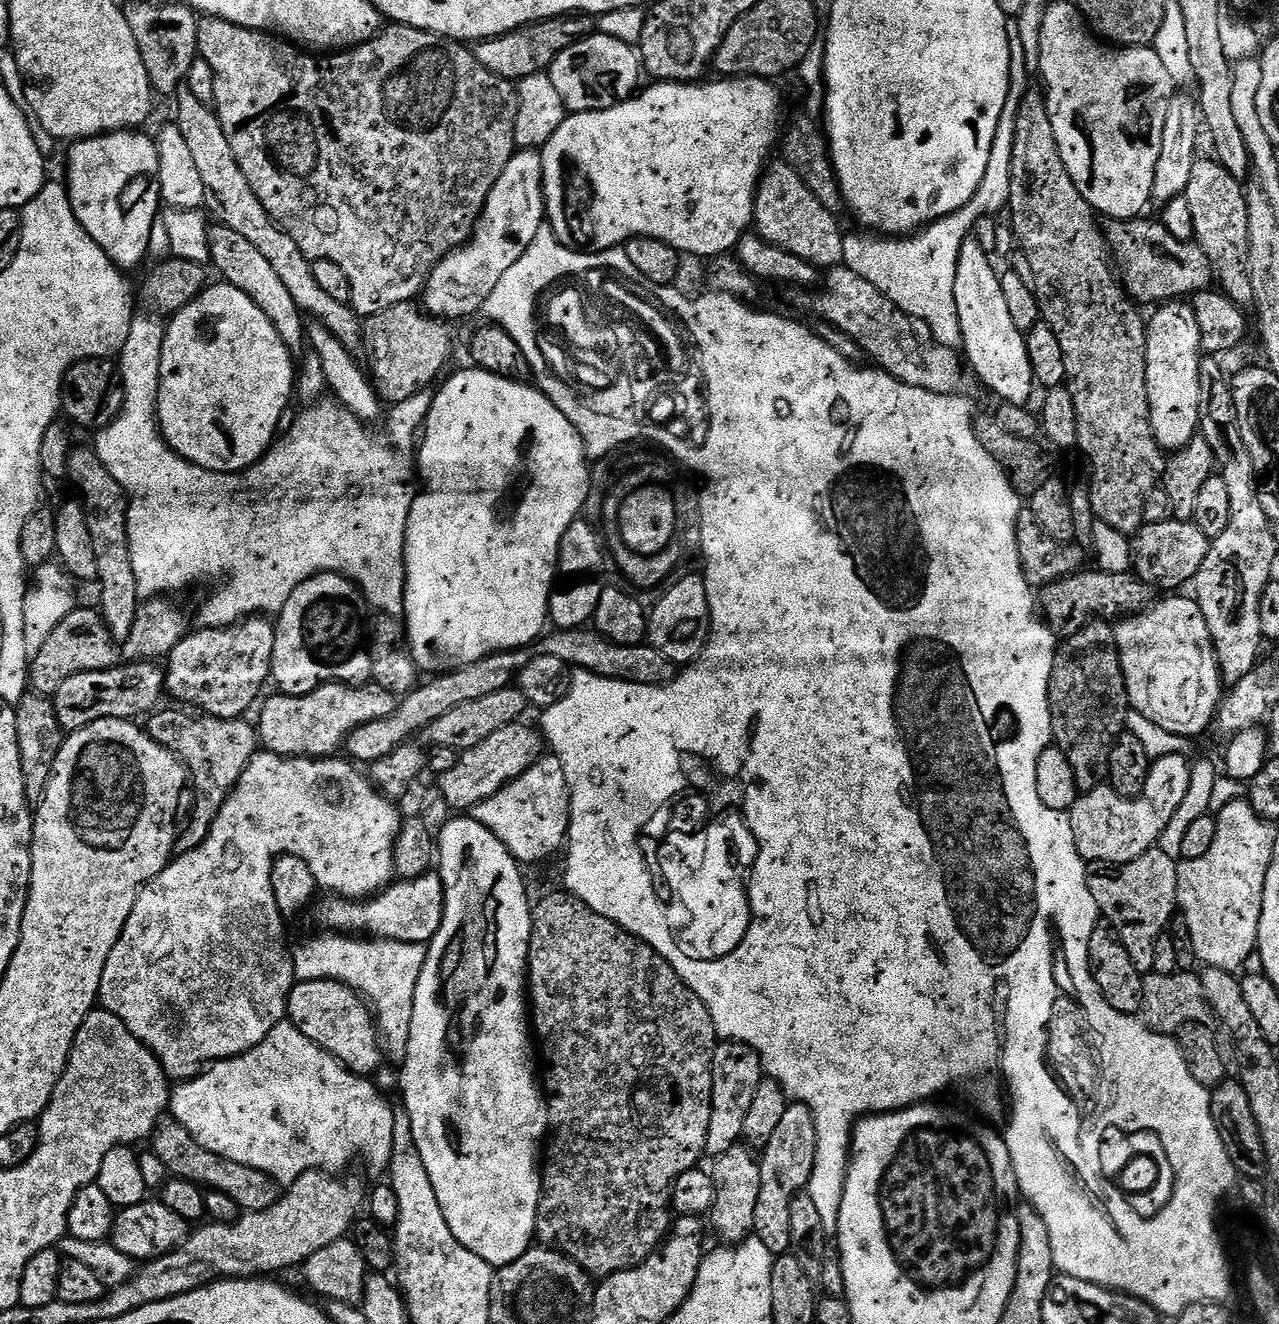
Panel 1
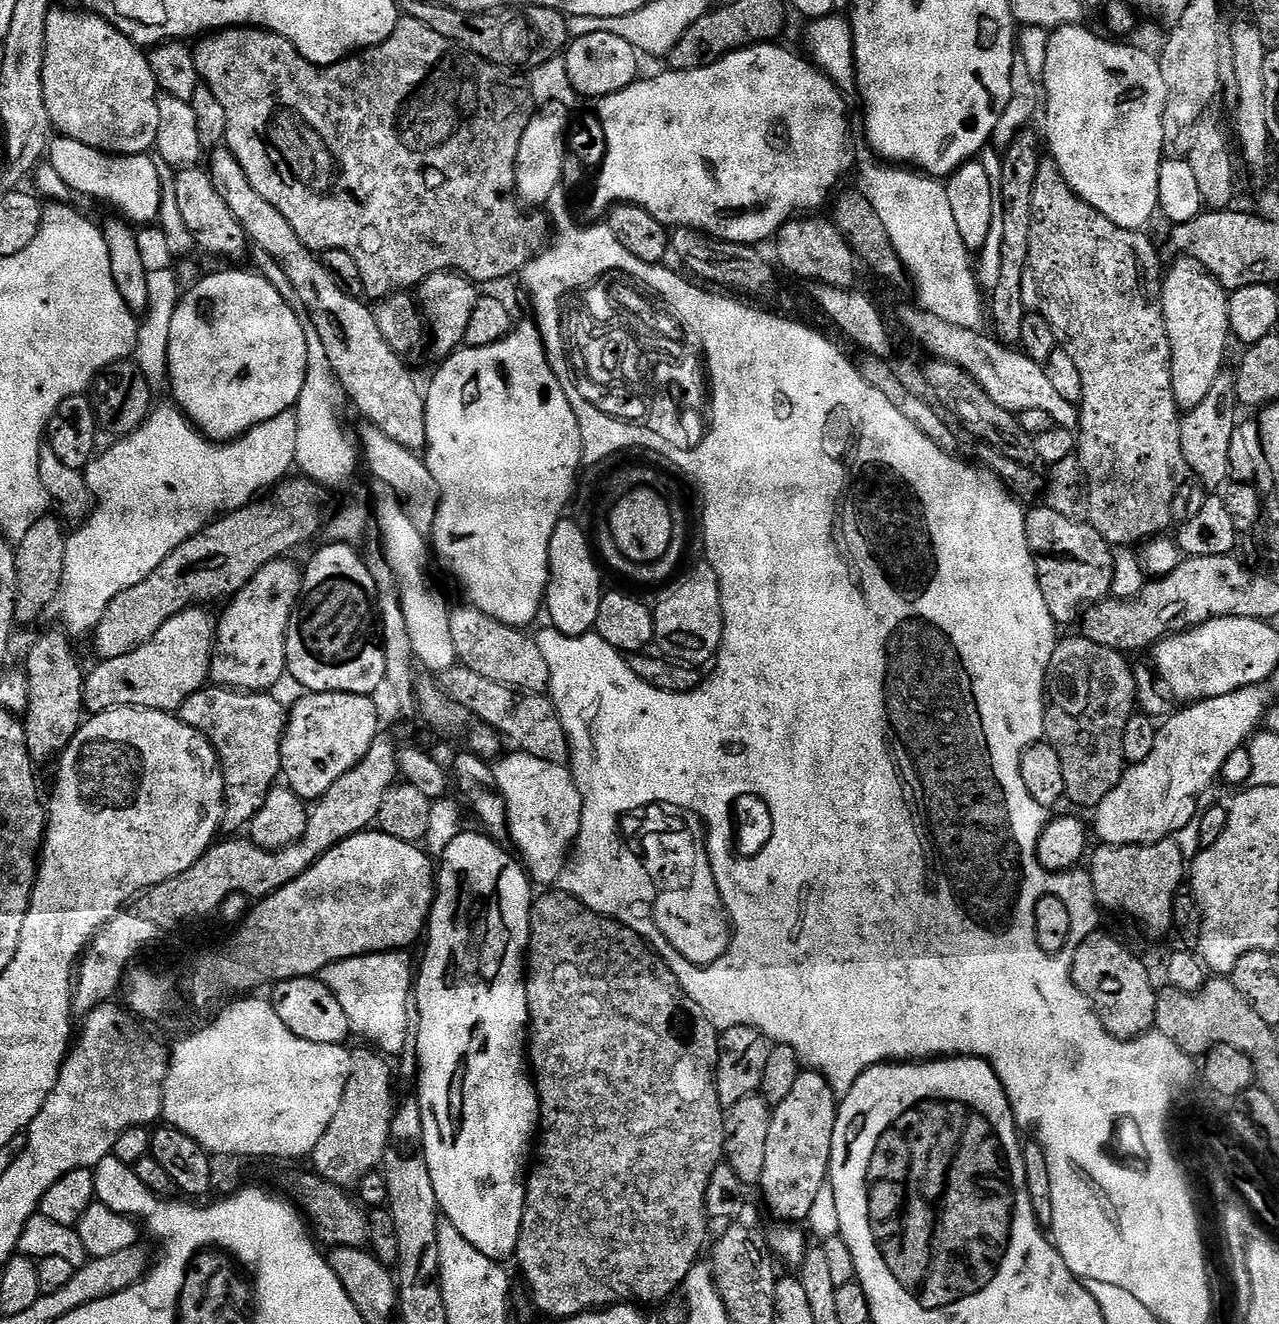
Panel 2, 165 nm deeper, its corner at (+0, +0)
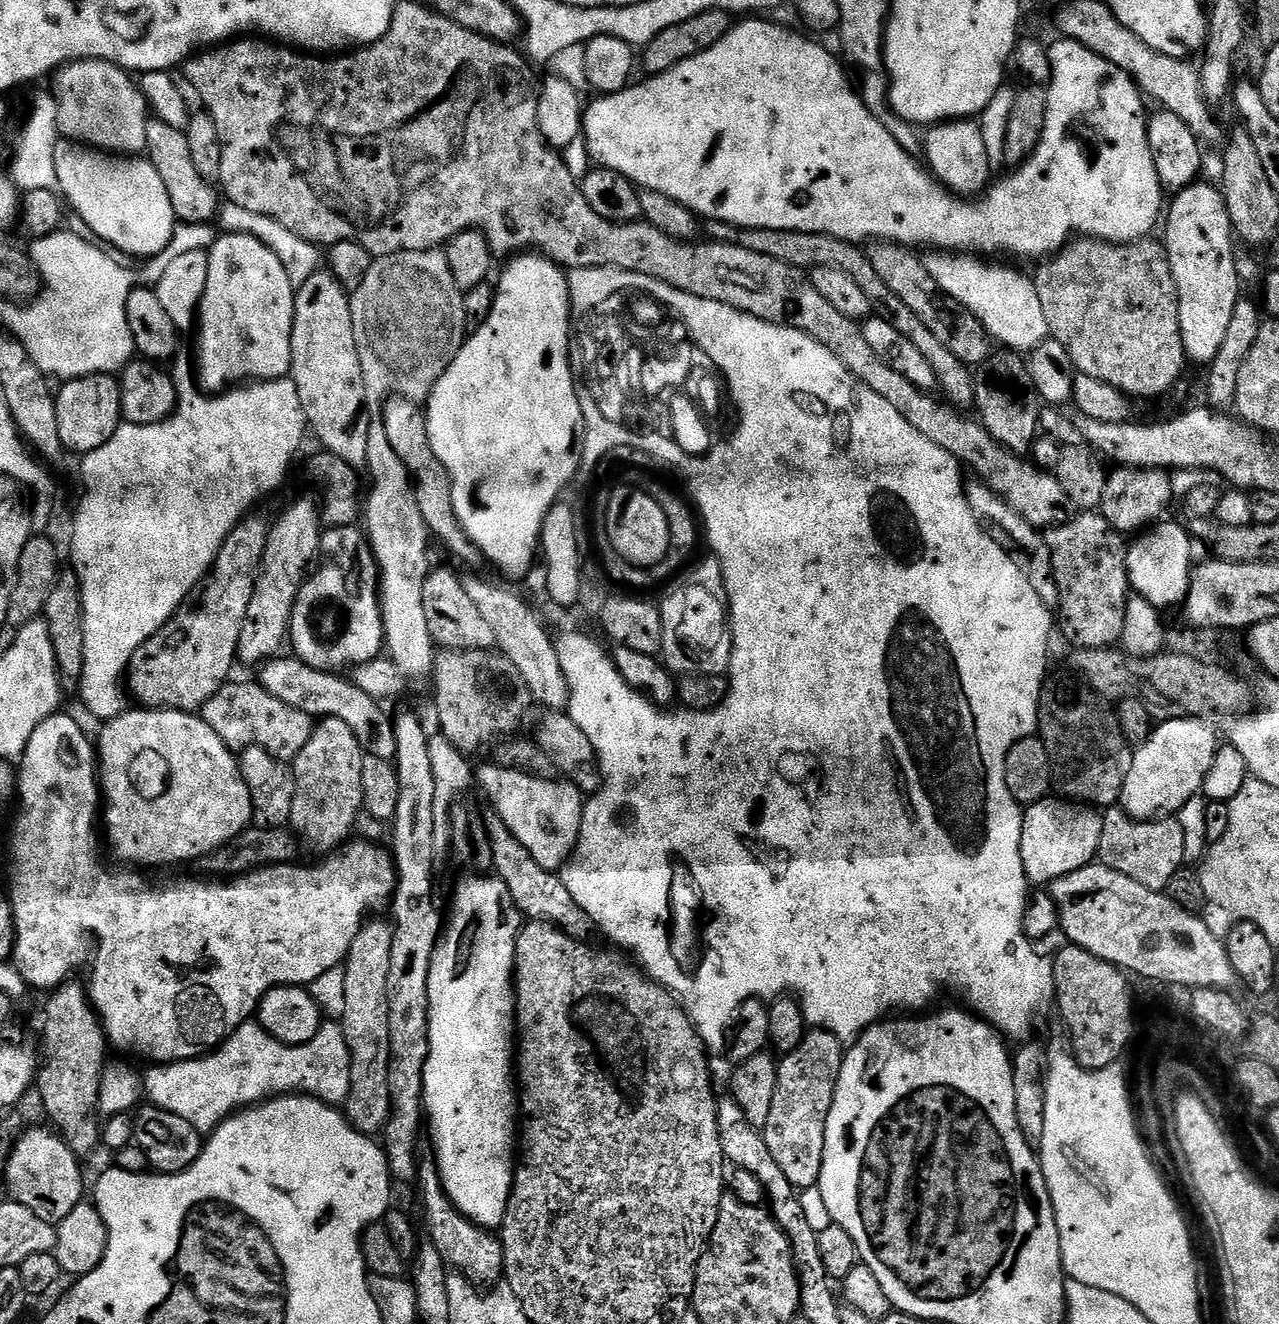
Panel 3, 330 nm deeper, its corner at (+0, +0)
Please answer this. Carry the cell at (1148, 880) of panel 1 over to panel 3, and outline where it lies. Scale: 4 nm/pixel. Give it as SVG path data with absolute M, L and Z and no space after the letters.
M1119 806L1107 809L1103 818L1099 863L1126 874L1126 878L1134 878L1134 882L1142 882L1150 890L1164 892L1170 878L1186 864L1186 841L1179 819L1136 820Z

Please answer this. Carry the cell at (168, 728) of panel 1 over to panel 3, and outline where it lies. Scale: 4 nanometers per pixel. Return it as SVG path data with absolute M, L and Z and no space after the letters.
M229 682L204 703L202 719L226 746L232 749L233 753L239 754L246 748L261 748L266 750L275 760L285 762L295 761L296 755L310 742L314 727L314 717L302 710L294 710L294 706L286 706L274 698L259 684L235 684Z

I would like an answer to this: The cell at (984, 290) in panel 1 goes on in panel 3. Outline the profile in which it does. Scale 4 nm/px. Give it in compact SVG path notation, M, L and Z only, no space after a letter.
M975 119L945 120L943 124L931 125L925 132L928 133L922 136L923 159L933 177L949 192L960 198L975 198L989 187L994 165L986 158L986 141Z

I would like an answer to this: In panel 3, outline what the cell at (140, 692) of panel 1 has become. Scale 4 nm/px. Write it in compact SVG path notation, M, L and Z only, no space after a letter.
M256 514L245 516L224 540L207 576L197 584L184 607L168 619L166 626L162 626L147 642L138 646L138 650L134 650L134 658L128 663L126 688L131 699L133 696L137 700L137 705L196 714L203 709L207 700L214 698L214 694L218 694L218 690L229 683L232 663L235 665L238 660L246 610L250 610L256 580L260 577L269 527L267 519L259 520Z

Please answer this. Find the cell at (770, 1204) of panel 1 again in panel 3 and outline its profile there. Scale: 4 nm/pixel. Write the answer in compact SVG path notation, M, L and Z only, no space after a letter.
M812 1028L805 1031L794 1051L783 1053L776 1065L774 1102L762 1131L774 1162L778 1162L782 1174L786 1174L798 1190L819 1185L826 1146L826 1122L830 1118L830 1106L834 1102L845 1051L845 1045L833 1032Z

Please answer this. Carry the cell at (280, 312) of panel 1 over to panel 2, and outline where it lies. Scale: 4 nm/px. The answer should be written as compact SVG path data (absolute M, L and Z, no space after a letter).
M193 166L179 169L175 173L172 185L178 214L182 214L182 222L186 222L186 227L194 238L196 248L201 253L223 257L228 262L236 262L239 261L236 259L247 248L247 252L249 251L248 235L242 230L238 218L234 218L234 214L230 214L230 208L226 206L226 202L222 202L222 196L218 194L218 190L214 190L214 182L203 167Z

